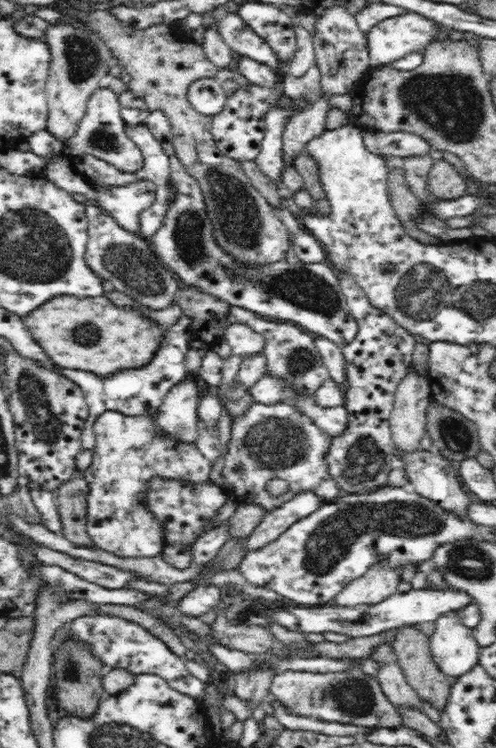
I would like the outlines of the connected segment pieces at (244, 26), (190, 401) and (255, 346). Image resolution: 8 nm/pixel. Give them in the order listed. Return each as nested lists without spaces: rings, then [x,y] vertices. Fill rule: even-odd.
[[[220,6],[206,14],[204,25],[210,22],[212,16],[219,18],[219,32],[234,52],[245,54],[271,68],[276,66],[278,59],[276,59],[272,47],[268,46],[266,41],[259,34],[256,34],[254,29],[245,20],[242,20],[239,14],[230,13]]]
[[[188,375],[174,384],[159,407],[159,426],[184,442],[195,442],[199,424],[202,392],[195,375]]]
[[[227,323],[220,339],[230,345],[233,354],[241,357],[256,354],[265,348],[264,337],[247,324]]]

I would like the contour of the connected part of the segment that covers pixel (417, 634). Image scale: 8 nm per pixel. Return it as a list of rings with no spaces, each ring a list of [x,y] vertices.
[[[407,625],[398,630],[394,630],[392,636],[392,643],[396,650],[398,663],[400,663],[406,679],[419,692],[419,695],[423,699],[427,698],[431,700],[436,705],[436,708],[441,711],[444,708],[444,704],[446,704],[452,685],[449,682],[450,677],[434,661],[430,647],[430,635],[427,632],[426,626]]]

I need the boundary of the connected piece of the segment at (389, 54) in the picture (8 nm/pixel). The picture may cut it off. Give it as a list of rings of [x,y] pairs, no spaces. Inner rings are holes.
[[[406,12],[403,15],[386,18],[374,26],[370,26],[368,32],[364,33],[364,37],[366,37],[366,49],[368,49],[368,58],[372,69],[398,62],[400,58],[404,58],[410,52],[424,52],[426,46],[435,40],[434,36],[439,32],[435,24],[414,12]]]

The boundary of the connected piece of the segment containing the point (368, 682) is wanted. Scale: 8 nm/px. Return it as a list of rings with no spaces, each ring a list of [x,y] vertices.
[[[348,658],[344,659],[345,667],[344,671],[325,671],[320,673],[319,671],[302,671],[302,670],[286,670],[284,672],[279,672],[272,682],[271,694],[281,702],[282,705],[291,709],[294,716],[306,716],[309,718],[314,718],[318,720],[326,720],[326,722],[342,722],[342,724],[354,724],[354,726],[364,726],[364,728],[372,728],[372,726],[385,726],[386,728],[399,728],[404,725],[402,722],[398,711],[396,710],[395,704],[387,697],[387,694],[382,689],[382,685],[378,681],[377,675],[372,675],[366,673],[364,669],[364,658]]]

